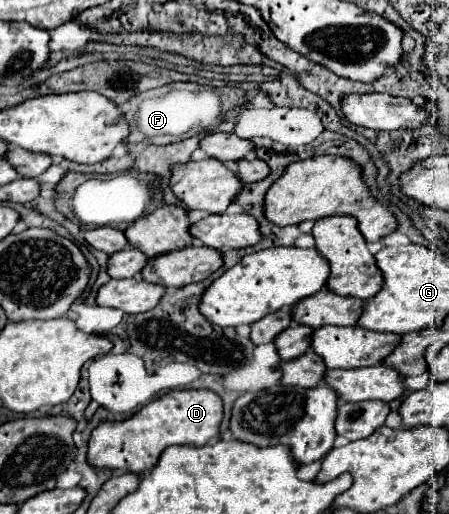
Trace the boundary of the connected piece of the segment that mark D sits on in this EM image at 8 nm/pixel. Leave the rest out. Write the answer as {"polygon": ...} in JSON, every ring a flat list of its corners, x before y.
{"polygon":[[174,389,164,393,162,397,150,401,148,405,144,405,138,413,134,413,132,417,124,419,124,421,102,421,90,435,88,441,88,453,86,459,92,467,98,469,126,469,134,475,140,473,148,473,148,469,152,469,162,453,162,449,170,447,170,445,196,445,202,447,208,443,208,439,216,437,220,431,220,421,222,421,222,401,214,391,206,391,206,389]]}

